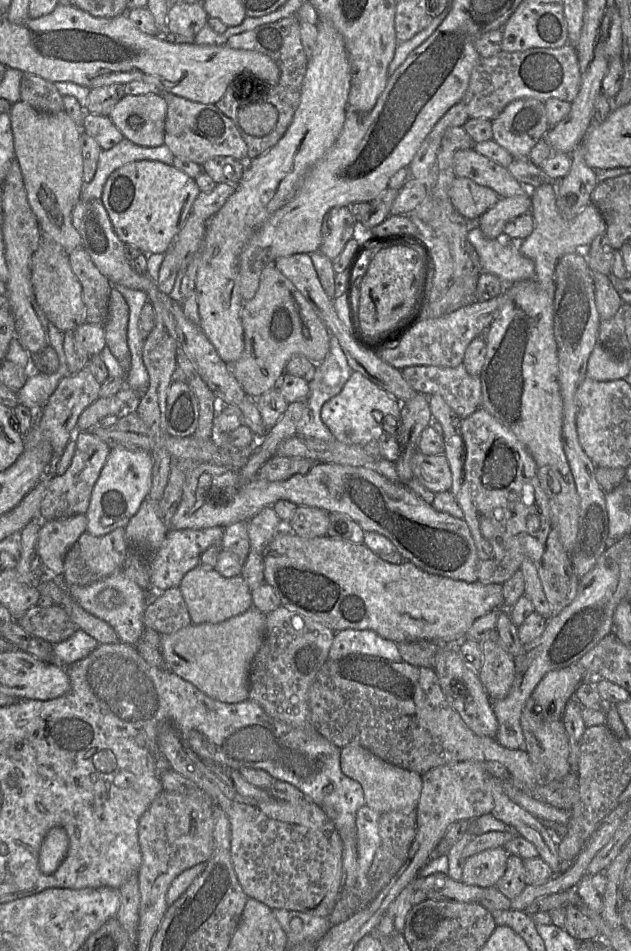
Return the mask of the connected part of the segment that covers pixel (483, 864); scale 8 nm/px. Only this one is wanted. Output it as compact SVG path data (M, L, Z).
M497 847L467 858L460 881L482 889L495 886L505 872L508 856L503 847Z

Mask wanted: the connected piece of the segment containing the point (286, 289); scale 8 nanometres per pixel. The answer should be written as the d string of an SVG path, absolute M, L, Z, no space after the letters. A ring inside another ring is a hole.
M274 263L263 269L255 296L243 304L241 320L244 350L237 361L228 365L243 390L254 398L278 386L285 366L293 355L302 354L318 365L329 352L330 333L327 328Z

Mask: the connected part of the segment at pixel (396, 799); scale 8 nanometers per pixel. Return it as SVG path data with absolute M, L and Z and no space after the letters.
M359 745L341 748L340 768L347 777L361 784L365 805L372 810L380 814L416 810L422 788L422 777L418 773L388 763Z

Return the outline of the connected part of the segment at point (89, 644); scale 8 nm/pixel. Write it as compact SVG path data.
M77 630L67 640L53 644L53 653L57 662L52 663L70 665L89 655L95 648L97 648L98 645L99 643L89 634L82 630Z

